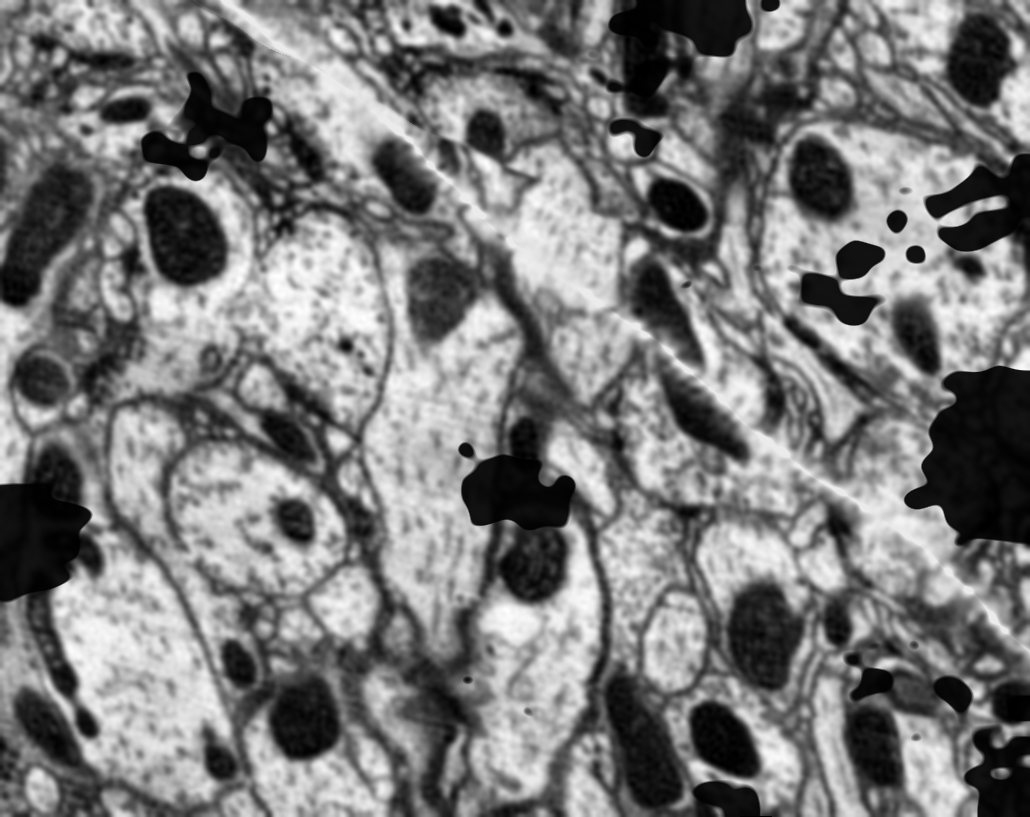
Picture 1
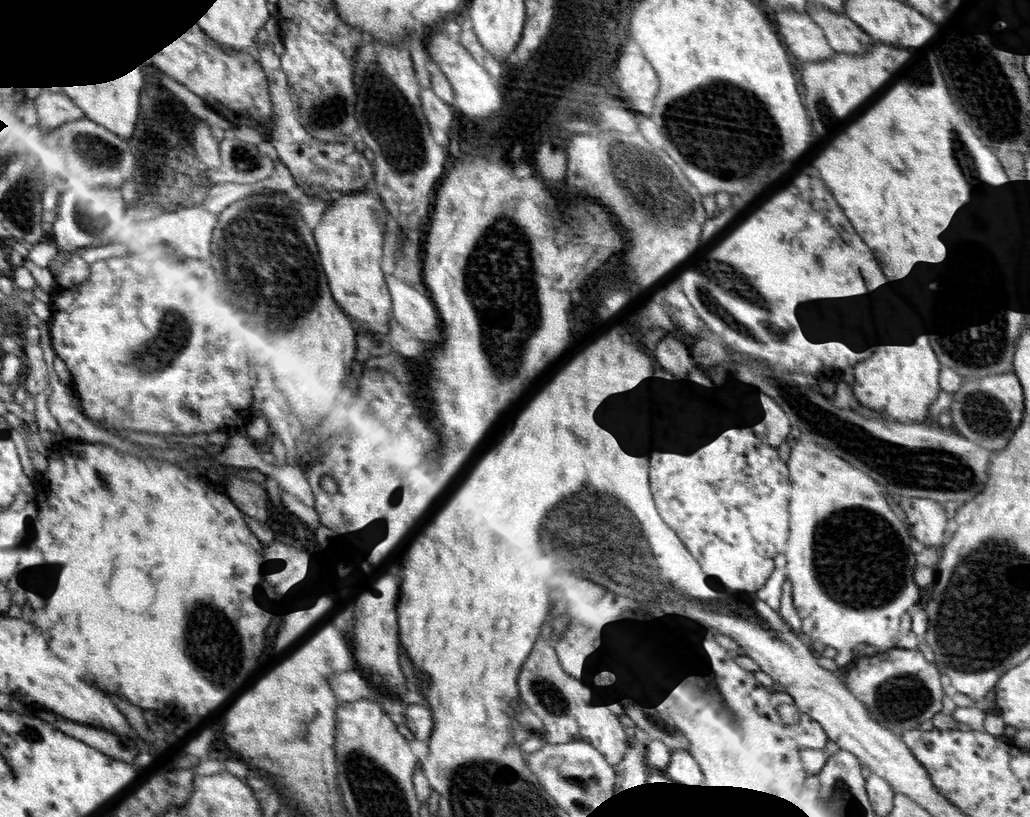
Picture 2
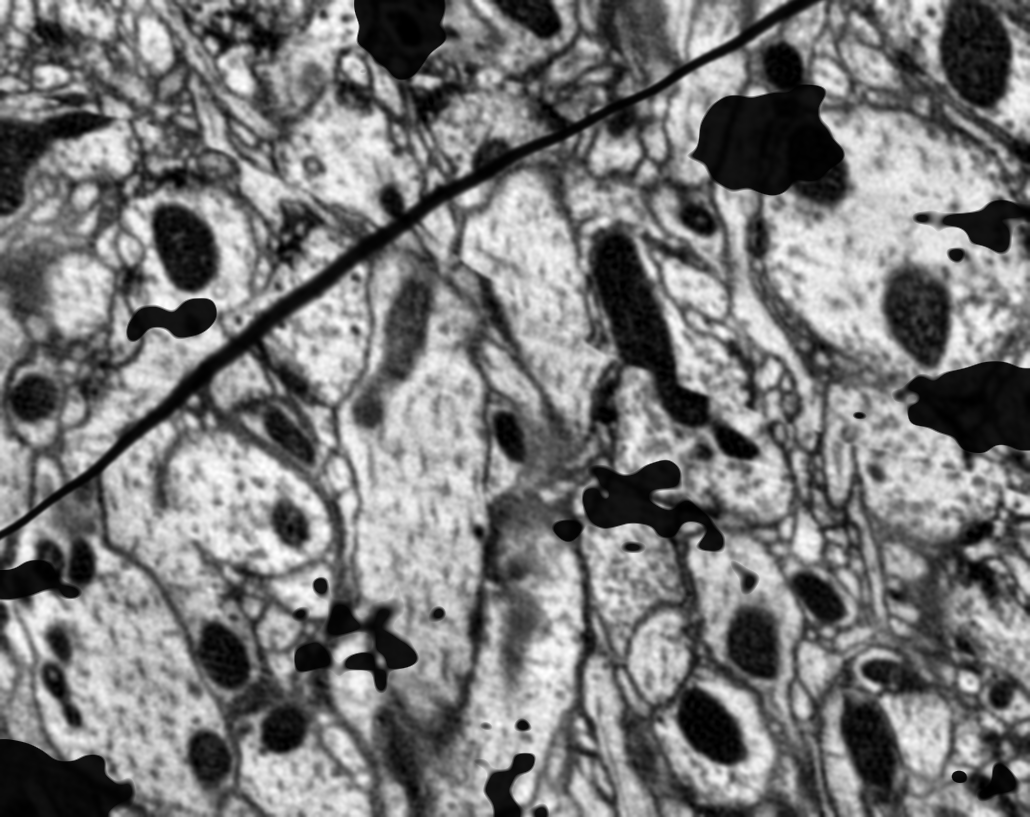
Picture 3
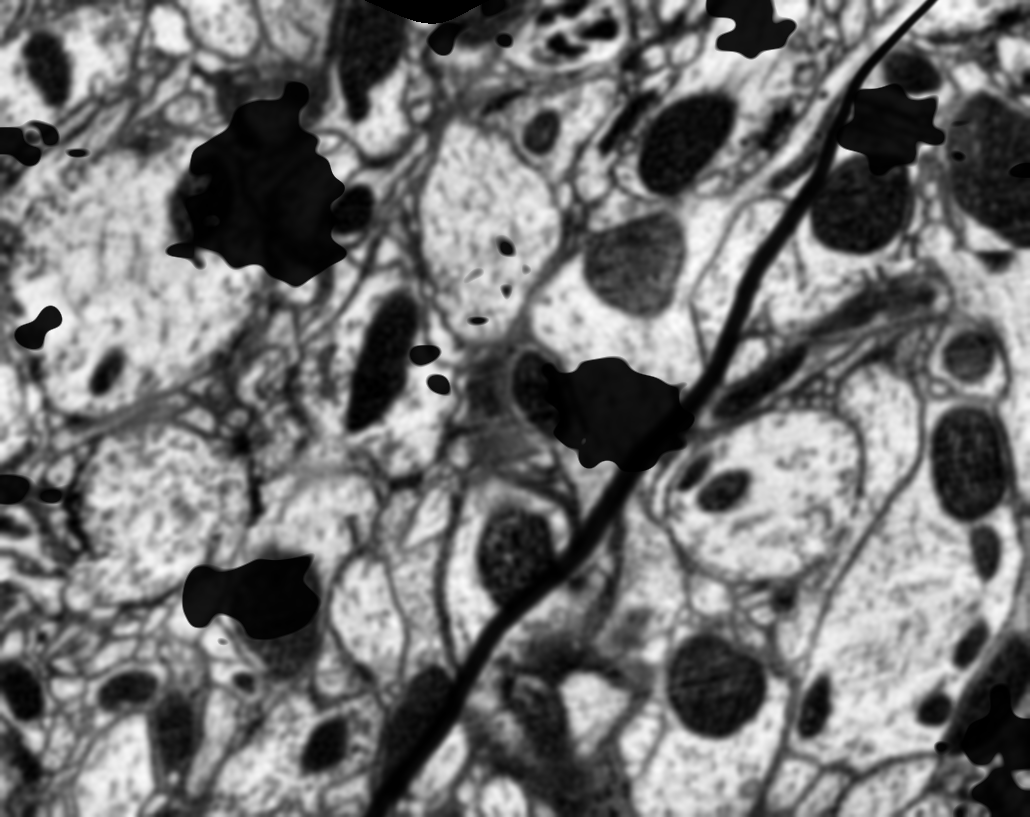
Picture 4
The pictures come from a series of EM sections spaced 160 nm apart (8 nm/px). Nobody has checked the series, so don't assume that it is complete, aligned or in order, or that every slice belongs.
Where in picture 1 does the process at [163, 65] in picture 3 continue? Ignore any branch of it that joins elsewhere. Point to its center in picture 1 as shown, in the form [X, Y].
[190, 27]

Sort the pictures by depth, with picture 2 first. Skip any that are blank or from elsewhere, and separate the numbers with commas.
2, 4, 1, 3

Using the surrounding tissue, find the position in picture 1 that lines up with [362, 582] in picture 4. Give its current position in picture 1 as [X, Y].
[686, 581]

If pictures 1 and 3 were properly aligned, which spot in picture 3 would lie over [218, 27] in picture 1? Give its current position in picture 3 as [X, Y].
[186, 14]

